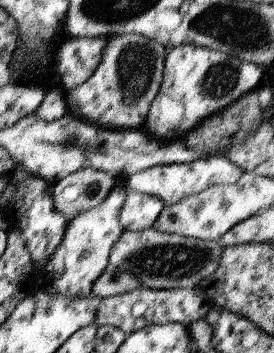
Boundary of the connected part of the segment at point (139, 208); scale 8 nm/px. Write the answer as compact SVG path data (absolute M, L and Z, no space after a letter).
M129 189L119 220L129 232L145 231L154 226L166 204L158 196Z

